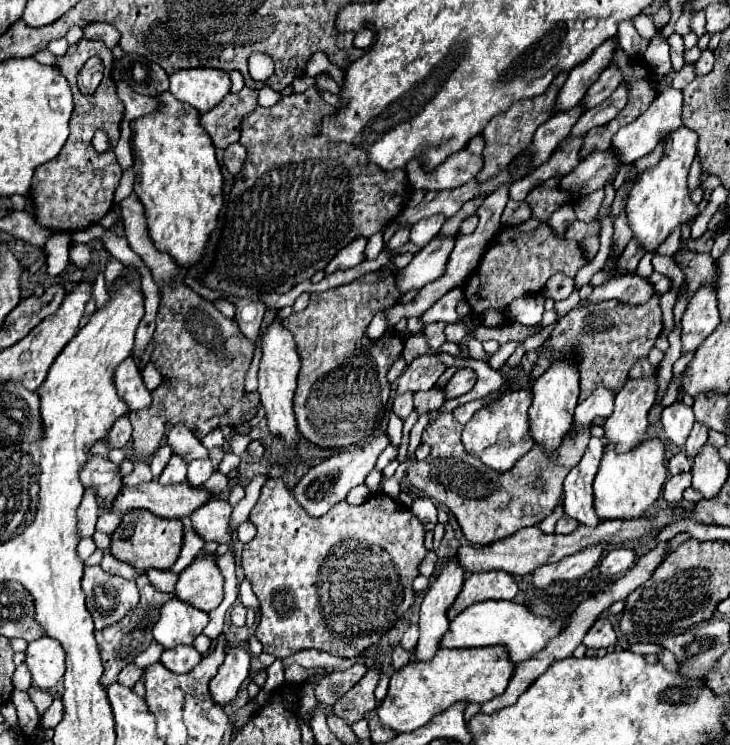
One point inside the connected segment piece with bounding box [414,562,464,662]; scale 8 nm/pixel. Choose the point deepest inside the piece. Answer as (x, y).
(433, 623)

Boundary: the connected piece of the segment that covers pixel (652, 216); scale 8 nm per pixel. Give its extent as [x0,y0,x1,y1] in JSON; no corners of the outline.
[626,126,698,254]

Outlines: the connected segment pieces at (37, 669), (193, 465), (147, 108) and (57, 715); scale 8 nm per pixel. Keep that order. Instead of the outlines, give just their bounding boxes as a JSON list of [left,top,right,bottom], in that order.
[[26,636,64,690],[186,460,214,486],[116,82,158,122],[40,698,64,728]]

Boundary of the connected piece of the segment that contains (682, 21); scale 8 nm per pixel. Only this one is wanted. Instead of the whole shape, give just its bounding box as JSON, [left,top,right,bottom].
[662,8,694,38]

